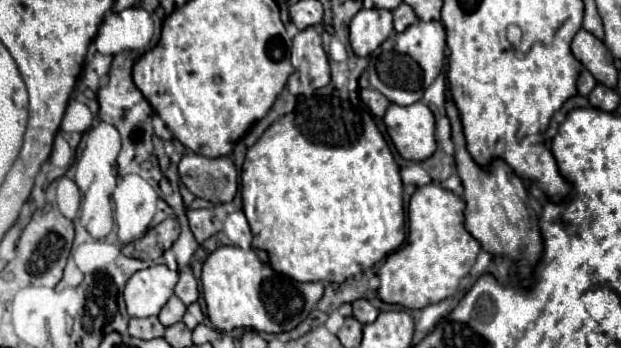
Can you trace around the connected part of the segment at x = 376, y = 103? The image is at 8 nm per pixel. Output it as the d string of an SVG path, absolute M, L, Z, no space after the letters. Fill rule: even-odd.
M373 88L361 90L361 100L369 106L369 110L371 110L375 116L383 116L385 110L387 110L387 106L391 104L391 102L387 102L387 98L383 98L383 94L379 94L379 92L373 90Z

